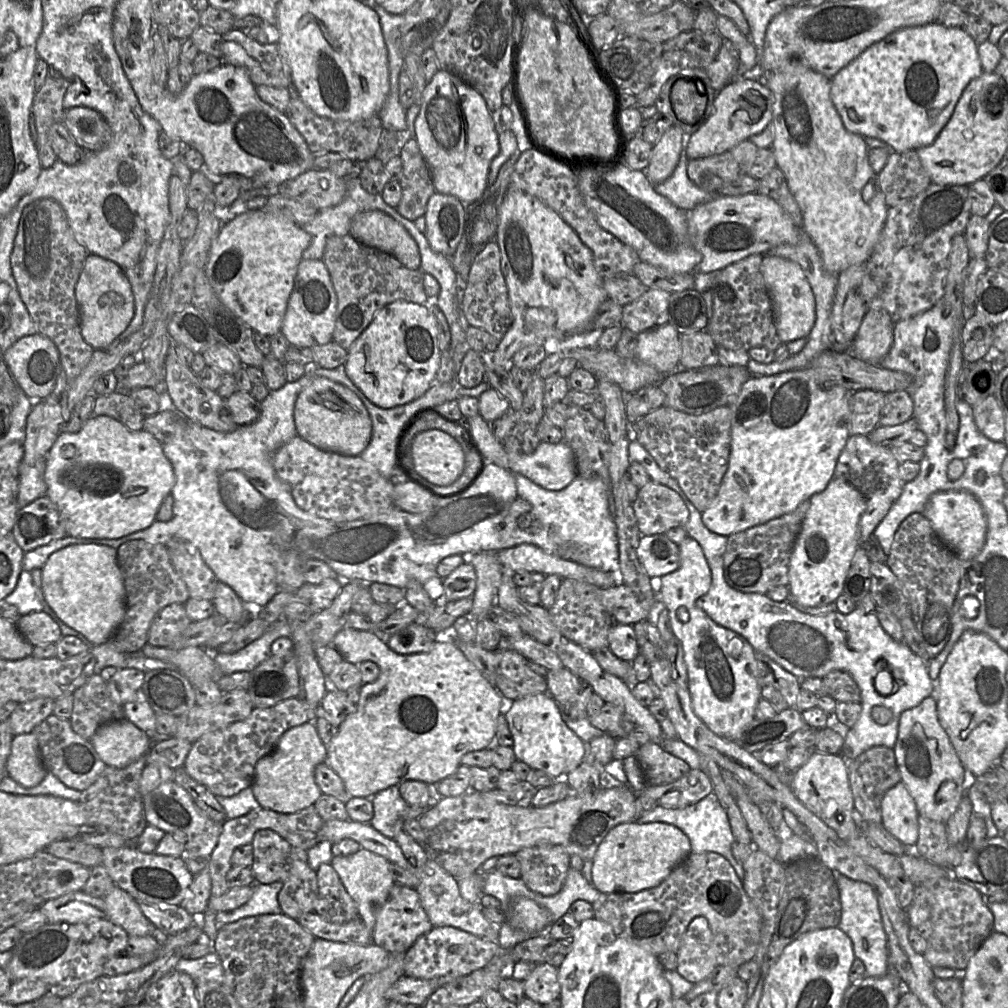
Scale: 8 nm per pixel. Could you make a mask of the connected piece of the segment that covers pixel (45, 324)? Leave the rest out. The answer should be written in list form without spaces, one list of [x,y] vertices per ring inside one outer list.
[[[41,198],[23,209],[10,263],[20,297],[38,333],[52,340],[59,351],[60,372],[49,397],[61,396],[83,371],[95,350],[82,337],[75,297],[75,286],[88,255],[86,248],[75,239],[58,202]]]

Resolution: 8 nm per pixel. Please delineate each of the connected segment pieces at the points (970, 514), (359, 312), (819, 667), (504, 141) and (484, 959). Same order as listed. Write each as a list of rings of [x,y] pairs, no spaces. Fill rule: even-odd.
[[[943,491],[933,494],[922,513],[941,541],[961,560],[973,559],[983,548],[987,534],[987,518],[979,500],[966,491]]]
[[[351,234],[330,237],[322,260],[329,271],[337,295],[333,341],[347,351],[368,327],[375,314],[387,304],[403,300],[426,305],[428,301],[422,270],[408,269],[394,256],[363,245]]]
[[[632,440],[628,447],[628,453],[630,462],[640,463],[645,468],[650,480],[677,492],[689,511],[685,530],[688,536],[696,540],[702,548],[712,578],[710,589],[697,600],[697,606],[716,624],[736,632],[746,639],[756,652],[765,654],[799,679],[808,677],[823,678],[833,670],[845,671],[853,677],[861,690],[862,710],[857,722],[845,736],[841,754],[848,762],[874,746],[893,748],[897,740],[901,713],[918,706],[926,697],[934,695],[935,681],[930,678],[927,662],[913,653],[903,641],[898,642],[891,638],[882,628],[875,612],[867,613],[857,606],[849,614],[836,611],[820,616],[809,615],[800,612],[788,601],[776,602],[769,599],[766,594],[744,593],[731,588],[725,581],[723,571],[727,537],[711,532],[703,524],[702,513],[686,497],[678,482],[658,466],[654,458],[639,442]],[[874,706],[883,706],[892,711],[893,717],[889,723],[880,725],[873,720],[871,710]]]
[[[509,106],[501,108],[501,122],[495,123],[495,129],[499,136],[499,152],[492,160],[487,183],[492,185],[498,175],[501,166],[518,150],[518,143],[510,126],[512,122],[512,112]]]
[[[451,926],[433,927],[406,951],[404,976],[426,980],[444,976],[458,978],[485,967],[503,950],[497,941],[482,939]]]

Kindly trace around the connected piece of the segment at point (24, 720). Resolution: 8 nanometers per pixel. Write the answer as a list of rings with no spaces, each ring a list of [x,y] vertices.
[[[36,698],[21,703],[7,719],[14,736],[30,733],[43,720],[53,714],[55,700]]]

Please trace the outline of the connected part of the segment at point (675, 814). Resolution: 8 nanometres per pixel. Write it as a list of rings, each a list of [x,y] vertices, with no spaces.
[[[713,792],[698,803],[683,808],[668,808],[656,805],[648,812],[641,814],[637,822],[663,822],[674,825],[689,838],[691,853],[716,852],[726,860],[734,860],[737,863],[737,860],[732,854],[732,845],[735,842],[735,838],[727,813]]]

